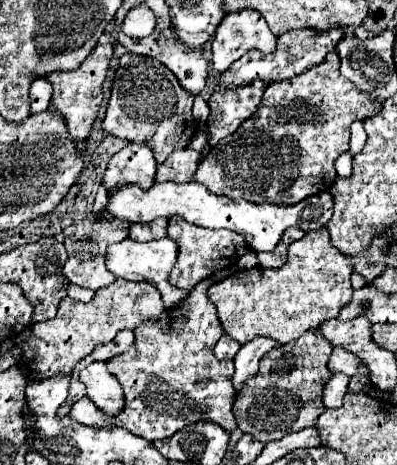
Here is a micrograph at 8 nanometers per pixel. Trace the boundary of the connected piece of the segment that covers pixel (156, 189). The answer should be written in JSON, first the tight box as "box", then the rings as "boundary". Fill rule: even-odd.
{"box":[108,183,332,251],"boundary":[[[154,183],[148,191],[142,191],[140,187],[122,187],[114,193],[108,195],[108,211],[114,217],[126,219],[130,223],[146,223],[146,221],[154,221],[156,217],[182,217],[192,225],[198,227],[224,227],[224,229],[232,229],[240,235],[244,235],[246,243],[256,251],[272,251],[276,247],[276,243],[280,241],[282,233],[288,227],[300,227],[302,231],[310,231],[310,229],[320,229],[324,227],[330,217],[332,217],[332,195],[328,191],[322,191],[318,195],[312,195],[310,199],[304,199],[296,205],[272,205],[272,203],[264,203],[264,205],[254,205],[246,199],[228,199],[228,197],[220,197],[210,193],[204,185],[200,183]]]}

